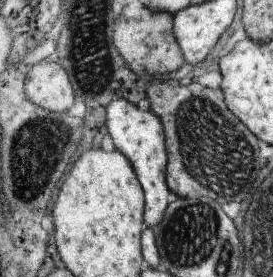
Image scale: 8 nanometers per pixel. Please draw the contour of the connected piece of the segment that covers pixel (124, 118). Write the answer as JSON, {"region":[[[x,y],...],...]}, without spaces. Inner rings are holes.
{"region":[[[117,98],[111,100],[106,108],[105,126],[115,150],[127,158],[141,185],[144,198],[143,222],[145,226],[155,226],[163,216],[163,208],[167,206],[167,185],[163,178],[166,171],[166,150],[161,122],[149,109],[139,110],[127,100]]]}

